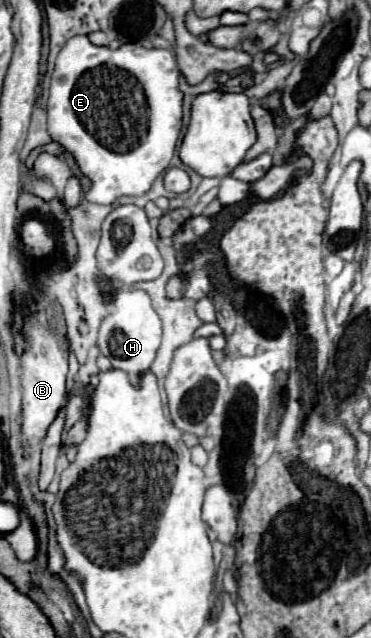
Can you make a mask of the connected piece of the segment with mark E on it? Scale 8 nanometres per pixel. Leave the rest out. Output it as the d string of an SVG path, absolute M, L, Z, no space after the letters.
M76 36L76 38L70 38L66 42L66 46L60 50L60 54L56 58L56 68L54 68L52 78L50 78L50 94L48 94L48 104L46 104L46 110L48 110L48 132L58 144L62 144L76 158L82 174L90 178L92 188L86 194L88 202L112 204L120 196L142 196L142 194L146 194L150 190L152 182L168 168L170 158L174 154L174 146L176 146L178 134L180 134L180 128L182 128L184 94L178 88L178 78L180 78L178 64L176 64L176 58L174 58L174 54L170 50L145 48L139 42L127 42L122 44L120 48L116 48L116 50L110 50L106 46L94 46L88 40L88 36Z

